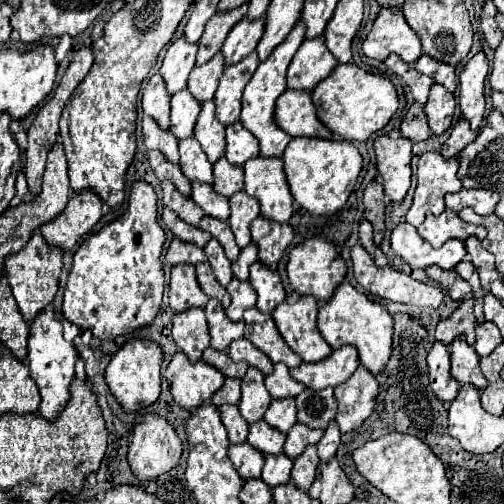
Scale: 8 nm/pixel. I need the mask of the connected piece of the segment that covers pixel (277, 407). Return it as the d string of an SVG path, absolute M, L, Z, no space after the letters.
M275 399L271 401L265 417L263 417L273 429L279 429L281 433L289 433L289 429L297 423L297 407L295 399Z

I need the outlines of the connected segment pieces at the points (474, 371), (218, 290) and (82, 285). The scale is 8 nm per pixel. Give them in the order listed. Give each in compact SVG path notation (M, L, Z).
M463 337L455 339L451 343L451 375L463 385L471 383L479 391L487 387L487 379L483 377L479 369L479 355L475 353L475 347L469 345Z
M199 263L199 265L197 265L197 281L199 281L203 293L209 295L209 297L213 297L213 299L219 299L219 301L221 301L221 299L227 295L225 287L221 287L219 281L215 279L215 275L213 275L209 263Z
M135 181L127 209L115 221L89 235L73 255L73 267L63 291L63 315L83 331L91 327L99 339L113 339L149 325L164 293L161 251L165 231L157 225L157 193L147 181Z

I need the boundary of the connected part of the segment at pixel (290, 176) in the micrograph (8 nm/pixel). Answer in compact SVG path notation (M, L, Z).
M295 137L283 153L285 175L291 187L295 201L307 209L311 215L333 215L349 199L355 181L361 173L361 153L349 141L331 141L331 139L311 139Z

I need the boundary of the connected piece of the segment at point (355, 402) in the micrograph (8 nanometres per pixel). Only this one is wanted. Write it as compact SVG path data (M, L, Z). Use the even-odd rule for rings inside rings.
M359 367L353 377L349 377L343 385L335 387L335 399L339 403L337 411L337 425L341 433L355 431L363 425L363 421L373 413L375 409L375 397L377 397L379 385L375 377Z

